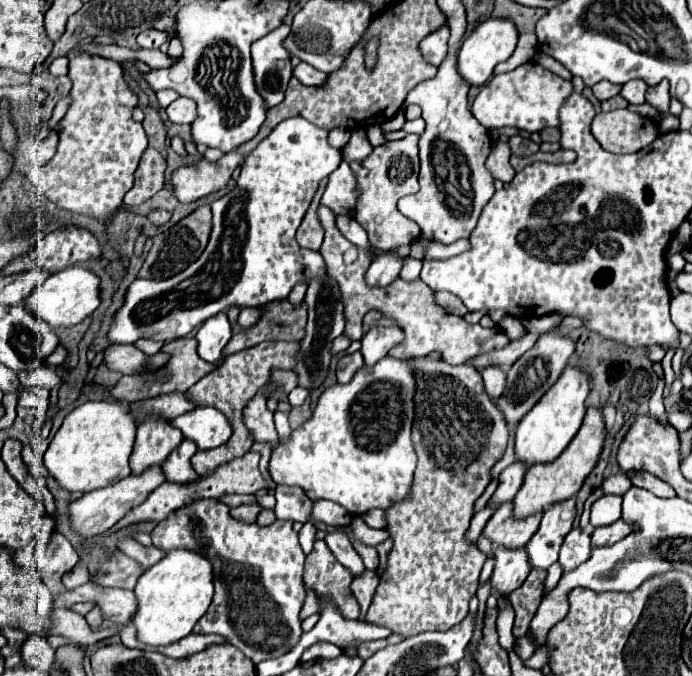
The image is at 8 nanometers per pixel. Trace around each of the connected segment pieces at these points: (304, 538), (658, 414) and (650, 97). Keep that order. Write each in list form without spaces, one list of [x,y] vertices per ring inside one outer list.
[[[304,523],[302,531],[300,531],[300,545],[302,545],[302,549],[304,551],[312,549],[314,539],[316,539],[316,527],[312,523]]]
[[[661,377],[658,378],[658,385],[649,400],[649,414],[662,423],[668,423],[662,398],[664,387],[665,379]]]
[[[662,81],[660,85],[656,85],[656,89],[648,89],[646,91],[646,103],[656,107],[662,115],[668,115],[668,107],[670,107],[668,81]]]

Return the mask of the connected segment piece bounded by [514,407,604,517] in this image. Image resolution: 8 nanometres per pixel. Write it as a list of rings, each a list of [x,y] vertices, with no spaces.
[[[588,407],[584,425],[580,427],[580,433],[576,433],[576,437],[572,439],[572,445],[568,445],[568,449],[560,457],[556,457],[556,461],[548,465],[532,465],[526,471],[524,483],[514,497],[514,517],[528,517],[532,513],[546,511],[556,501],[574,497],[580,491],[584,479],[596,467],[602,447],[604,447],[604,417],[598,411],[598,407]]]

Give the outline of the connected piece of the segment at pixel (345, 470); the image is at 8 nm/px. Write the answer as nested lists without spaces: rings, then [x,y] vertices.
[[[384,357],[382,361],[378,361],[374,367],[362,367],[354,379],[348,383],[348,385],[332,385],[328,387],[322,397],[318,399],[318,405],[312,413],[312,417],[302,423],[298,429],[292,431],[290,439],[288,441],[280,441],[274,451],[272,451],[272,457],[270,457],[270,463],[268,463],[268,473],[272,477],[274,483],[278,485],[298,485],[304,489],[304,493],[312,499],[312,501],[318,501],[318,499],[328,499],[328,501],[334,501],[334,503],[340,503],[346,511],[352,511],[354,515],[362,515],[364,511],[370,511],[370,509],[390,509],[394,503],[400,503],[404,499],[410,497],[410,487],[412,487],[412,479],[414,479],[414,469],[416,469],[416,453],[414,453],[414,445],[412,445],[412,439],[410,439],[410,433],[412,433],[412,423],[414,423],[414,393],[416,393],[416,379],[414,379],[414,367],[408,363],[408,361],[400,361],[400,359],[394,359],[394,357]]]

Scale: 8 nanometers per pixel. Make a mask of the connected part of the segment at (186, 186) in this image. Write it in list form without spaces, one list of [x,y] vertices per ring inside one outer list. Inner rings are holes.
[[[228,153],[216,163],[198,159],[190,165],[180,165],[170,179],[174,197],[180,203],[192,203],[218,189],[224,189],[232,177],[232,171],[242,161],[244,161],[242,153]]]

